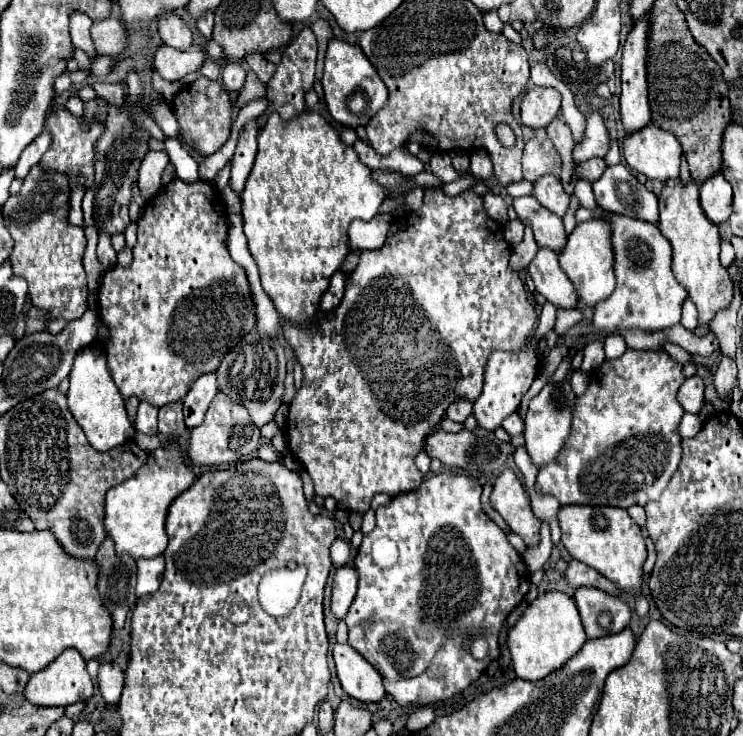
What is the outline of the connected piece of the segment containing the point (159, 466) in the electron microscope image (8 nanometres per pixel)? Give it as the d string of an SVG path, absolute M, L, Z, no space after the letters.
M176 440L164 442L148 454L146 464L130 480L114 486L106 494L106 534L114 540L116 552L128 552L136 560L160 556L168 546L166 514L176 496L188 490L196 480L194 470L186 464L186 452Z

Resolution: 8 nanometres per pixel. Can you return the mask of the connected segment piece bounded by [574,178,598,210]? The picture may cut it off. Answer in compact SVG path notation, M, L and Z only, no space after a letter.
M580 178L578 180L576 190L574 190L574 196L580 198L580 202L582 202L584 208L592 208L592 210L598 208L596 206L596 200L592 200L592 186L590 186L590 182L586 178Z

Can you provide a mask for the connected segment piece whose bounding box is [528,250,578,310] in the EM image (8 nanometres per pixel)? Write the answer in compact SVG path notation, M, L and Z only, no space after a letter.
M538 250L536 258L528 266L528 272L534 280L536 290L556 308L574 310L578 306L576 288L570 278L560 270L556 254L548 250Z

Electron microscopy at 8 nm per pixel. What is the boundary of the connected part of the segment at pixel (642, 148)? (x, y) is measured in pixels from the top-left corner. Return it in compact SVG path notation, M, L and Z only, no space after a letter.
M648 124L632 134L626 134L622 148L626 164L644 174L648 180L666 182L680 176L682 146L672 132Z

